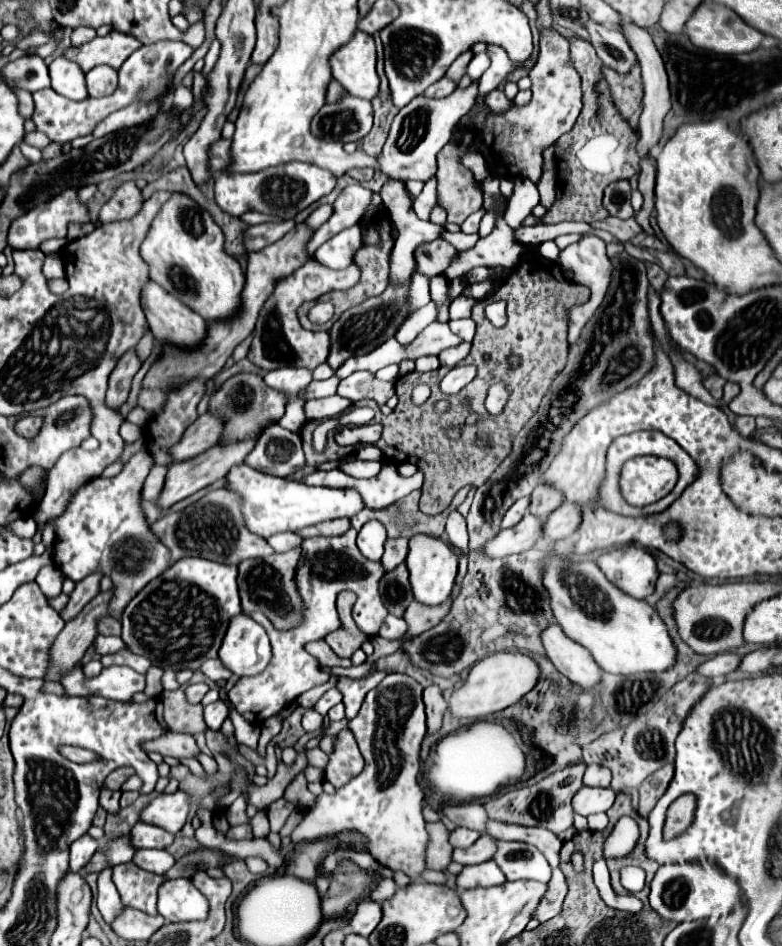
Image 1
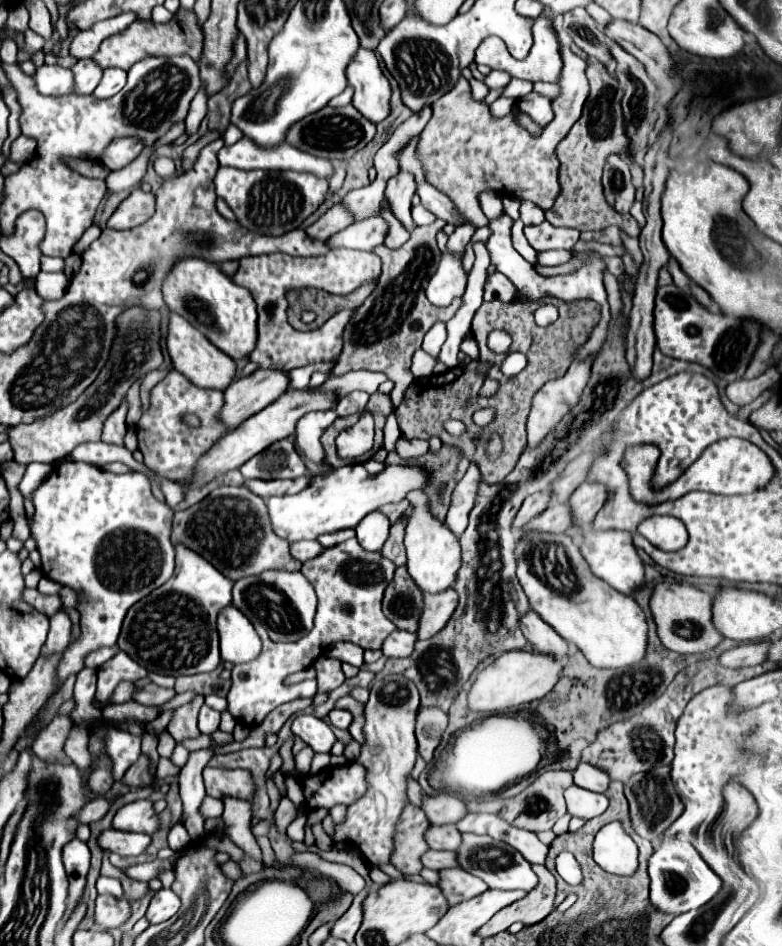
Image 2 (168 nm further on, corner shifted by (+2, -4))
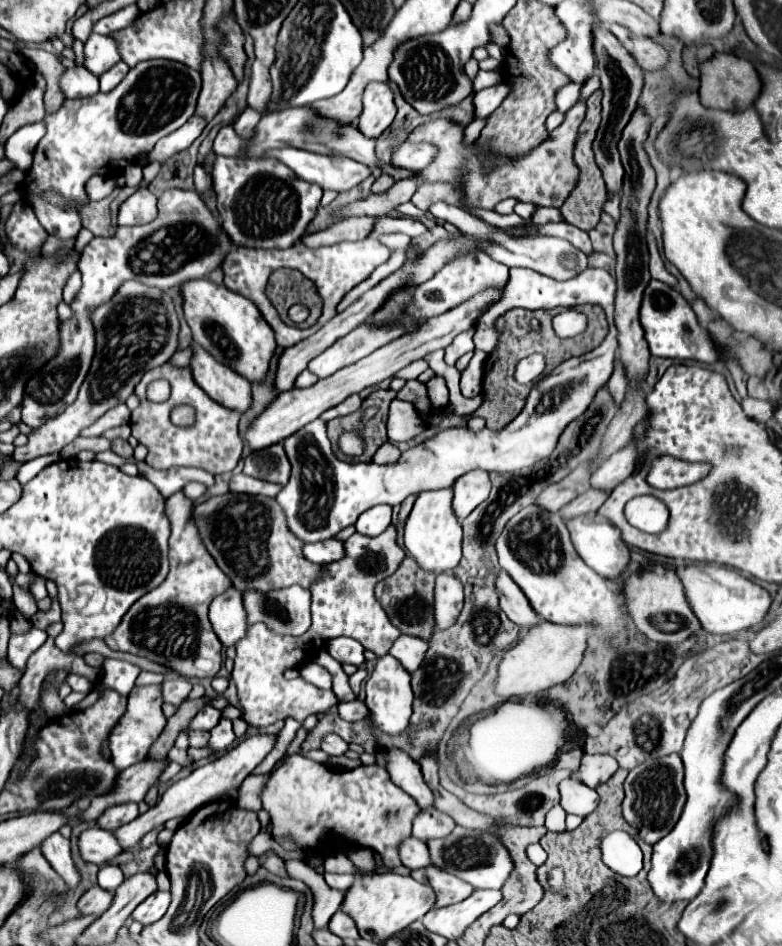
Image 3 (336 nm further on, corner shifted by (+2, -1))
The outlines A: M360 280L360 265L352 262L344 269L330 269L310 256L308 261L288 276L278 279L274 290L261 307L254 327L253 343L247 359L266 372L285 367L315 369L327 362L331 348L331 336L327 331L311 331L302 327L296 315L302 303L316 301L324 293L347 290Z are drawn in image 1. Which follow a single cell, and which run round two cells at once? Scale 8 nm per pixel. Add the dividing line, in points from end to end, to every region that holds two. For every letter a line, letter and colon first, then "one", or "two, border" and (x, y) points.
A: one

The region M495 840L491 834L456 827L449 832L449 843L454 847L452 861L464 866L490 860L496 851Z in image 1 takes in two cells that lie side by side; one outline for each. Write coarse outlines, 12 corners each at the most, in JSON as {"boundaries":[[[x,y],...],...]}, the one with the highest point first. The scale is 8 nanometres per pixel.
{"boundaries":[[[465,827],[449,832],[454,848],[471,847],[481,833]],[[483,833],[471,847],[454,848],[452,861],[474,865],[495,854],[495,837]]]}

